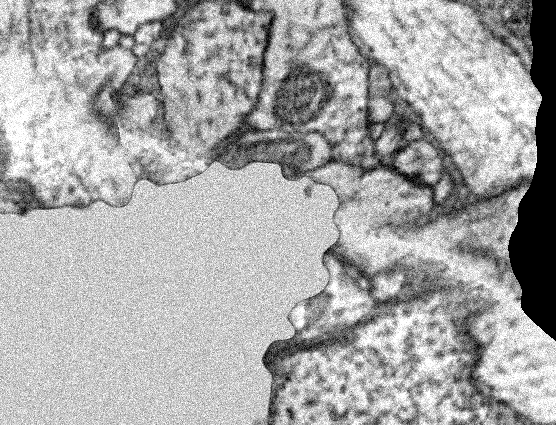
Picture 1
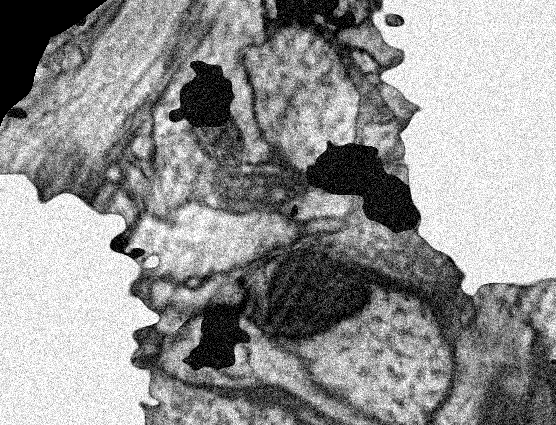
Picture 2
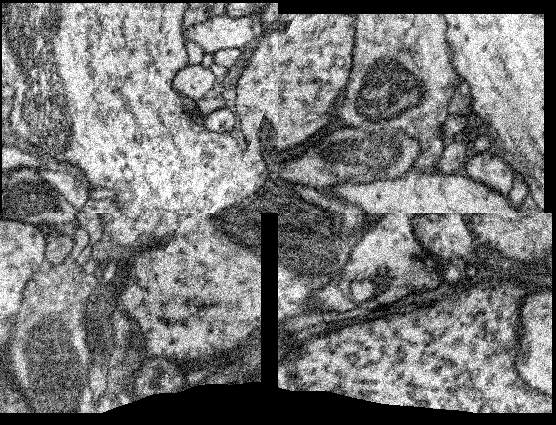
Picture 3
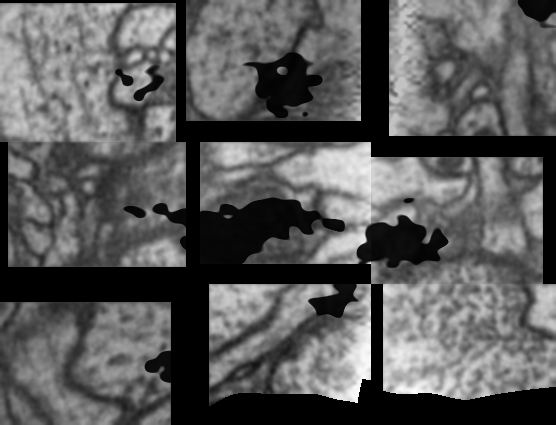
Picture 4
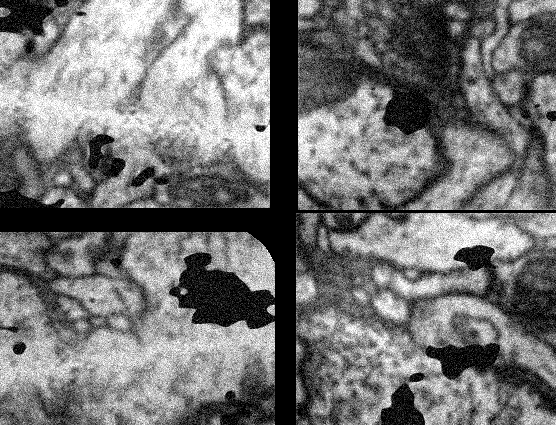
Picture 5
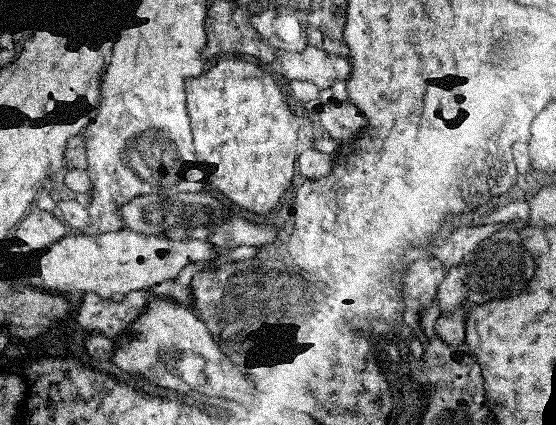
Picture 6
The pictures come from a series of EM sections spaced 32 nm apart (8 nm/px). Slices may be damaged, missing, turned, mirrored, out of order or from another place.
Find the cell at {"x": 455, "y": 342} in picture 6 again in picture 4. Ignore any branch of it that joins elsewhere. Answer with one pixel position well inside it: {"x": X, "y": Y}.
{"x": 39, "y": 238}

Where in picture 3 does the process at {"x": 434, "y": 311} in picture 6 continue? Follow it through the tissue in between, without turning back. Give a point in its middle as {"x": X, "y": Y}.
{"x": 82, "y": 238}

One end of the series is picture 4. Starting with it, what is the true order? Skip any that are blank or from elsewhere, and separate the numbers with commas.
4, 5, 2, 1, 6, 3

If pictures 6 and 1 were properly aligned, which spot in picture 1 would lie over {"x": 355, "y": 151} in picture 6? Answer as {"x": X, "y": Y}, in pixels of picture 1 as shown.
{"x": 110, "y": 130}

